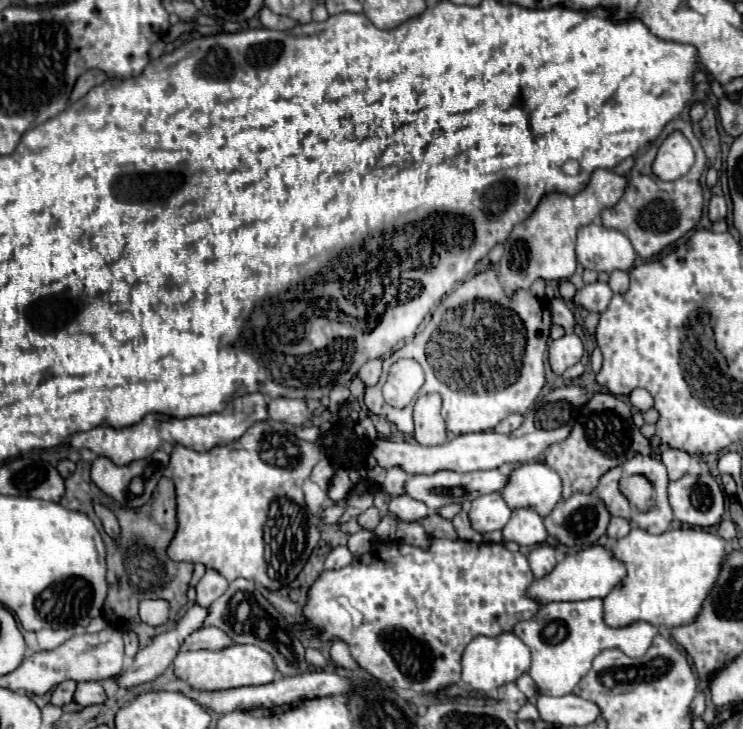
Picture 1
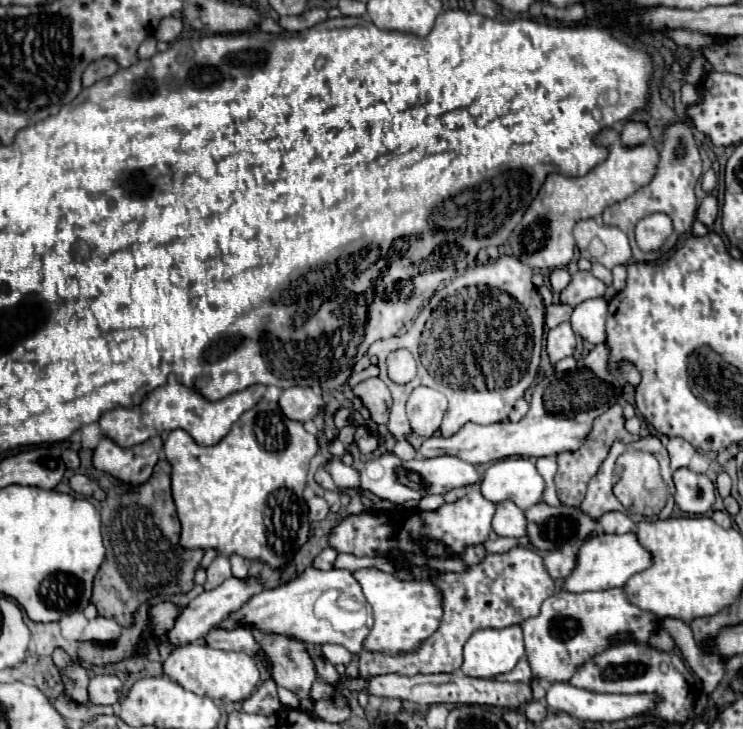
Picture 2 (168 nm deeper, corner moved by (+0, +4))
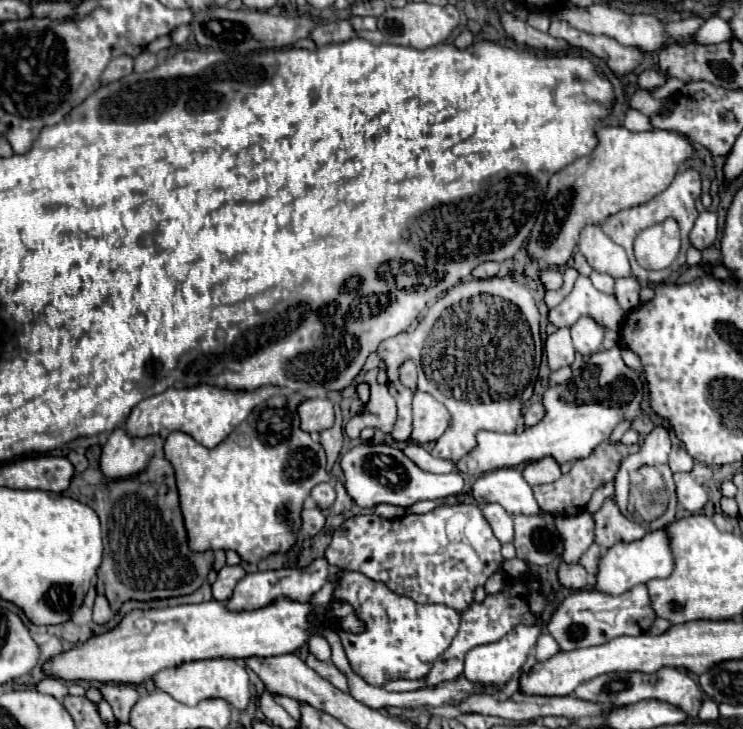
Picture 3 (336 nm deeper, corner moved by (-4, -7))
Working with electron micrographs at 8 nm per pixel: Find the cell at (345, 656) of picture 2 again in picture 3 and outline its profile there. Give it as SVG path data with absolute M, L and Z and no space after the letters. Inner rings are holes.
M312 634L312 636L308 638L308 648L310 648L310 652L312 652L318 660L330 660L330 644L326 642L324 636Z

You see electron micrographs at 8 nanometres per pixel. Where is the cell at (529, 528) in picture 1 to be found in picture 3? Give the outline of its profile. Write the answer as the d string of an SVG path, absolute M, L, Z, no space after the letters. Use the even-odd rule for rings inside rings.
M484 504L480 510L482 510L486 522L492 526L492 532L496 534L496 538L498 538L502 544L514 540L512 516L510 516L500 504Z

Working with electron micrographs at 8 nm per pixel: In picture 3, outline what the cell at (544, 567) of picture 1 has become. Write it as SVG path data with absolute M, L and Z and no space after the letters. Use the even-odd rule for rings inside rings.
M560 564L560 570L558 570L558 576L560 576L560 584L572 592L576 590L582 590L586 588L586 570L580 566L580 564Z

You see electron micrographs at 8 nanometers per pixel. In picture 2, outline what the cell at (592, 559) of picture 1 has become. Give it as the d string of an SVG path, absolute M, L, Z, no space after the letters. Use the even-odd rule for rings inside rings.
M636 533L626 535L596 535L580 547L576 555L574 571L564 579L562 589L570 593L586 593L586 591L600 591L600 589L614 589L622 587L632 575L650 567L652 557L650 553L636 541Z

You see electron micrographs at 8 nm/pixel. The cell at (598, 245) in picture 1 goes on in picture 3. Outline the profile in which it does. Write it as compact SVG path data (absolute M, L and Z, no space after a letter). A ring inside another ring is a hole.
M586 226L580 232L578 250L586 256L588 264L604 274L610 274L612 278L628 278L630 264L624 248L620 248L616 242L612 242L600 226Z

